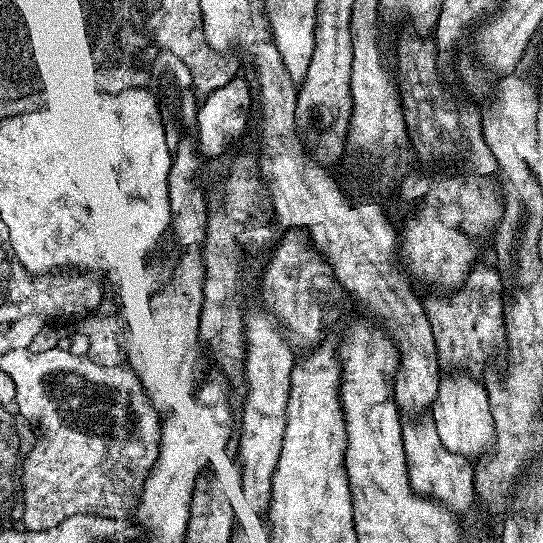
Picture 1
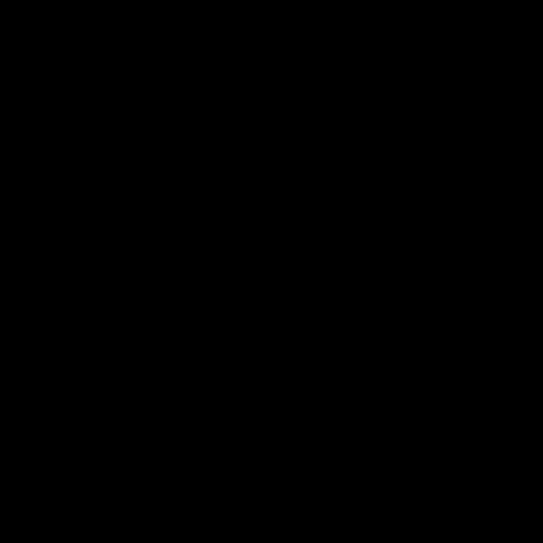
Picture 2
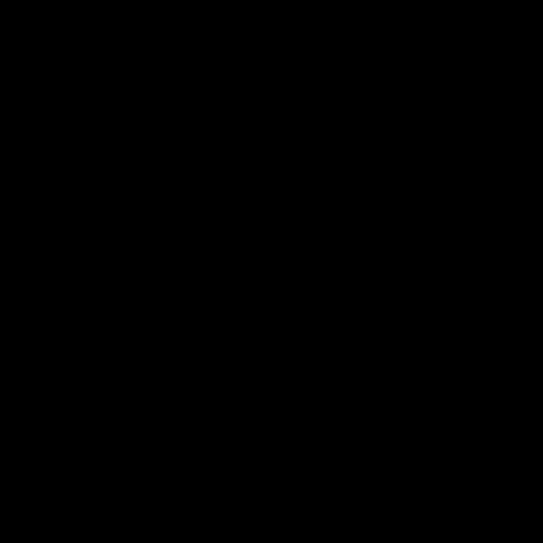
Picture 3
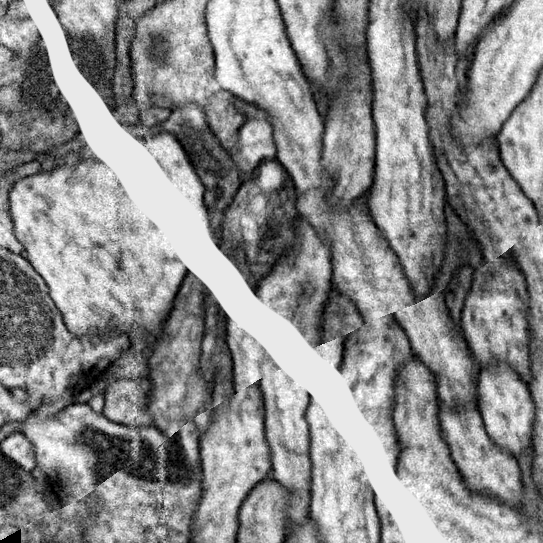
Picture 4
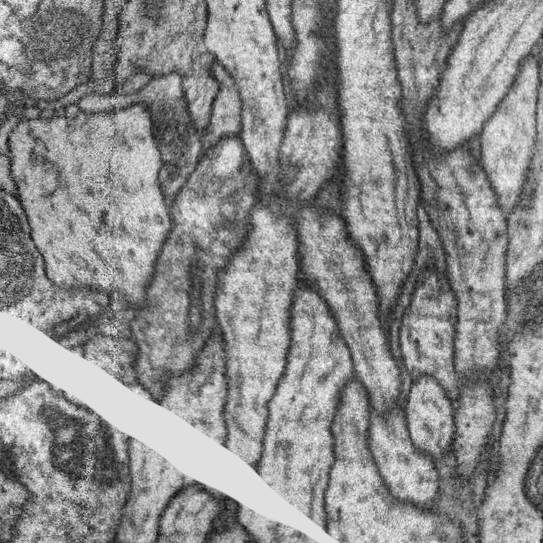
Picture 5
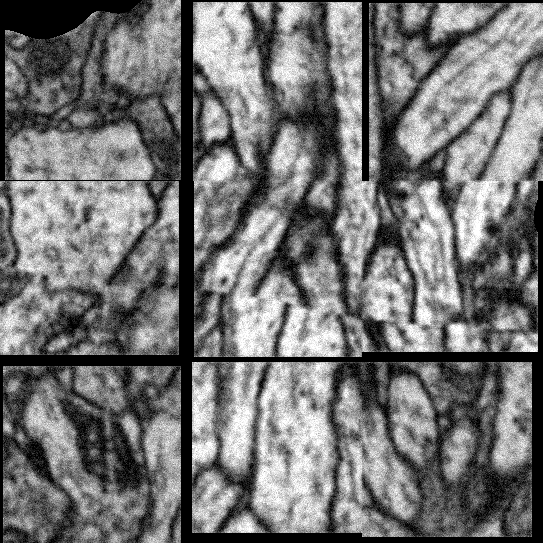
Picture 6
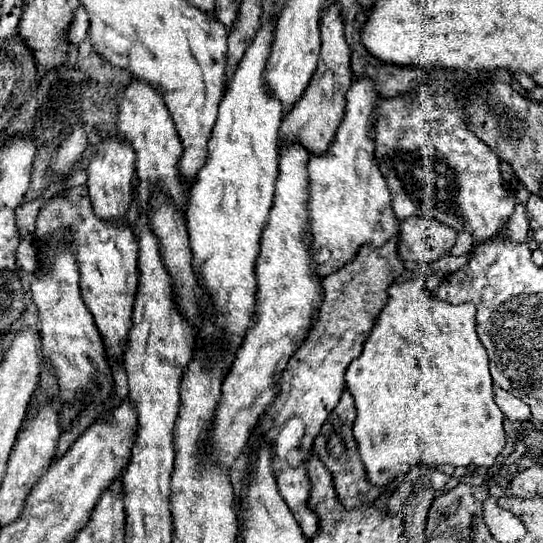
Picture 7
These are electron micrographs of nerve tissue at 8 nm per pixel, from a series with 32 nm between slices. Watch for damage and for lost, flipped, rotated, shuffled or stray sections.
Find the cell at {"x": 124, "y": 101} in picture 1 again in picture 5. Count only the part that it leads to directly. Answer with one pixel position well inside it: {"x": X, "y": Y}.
{"x": 91, "y": 186}

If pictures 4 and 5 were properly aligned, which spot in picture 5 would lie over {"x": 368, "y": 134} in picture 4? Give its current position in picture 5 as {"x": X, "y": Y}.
{"x": 335, "y": 124}

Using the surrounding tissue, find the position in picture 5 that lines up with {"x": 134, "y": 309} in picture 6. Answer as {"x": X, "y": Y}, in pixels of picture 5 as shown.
{"x": 146, "y": 310}

